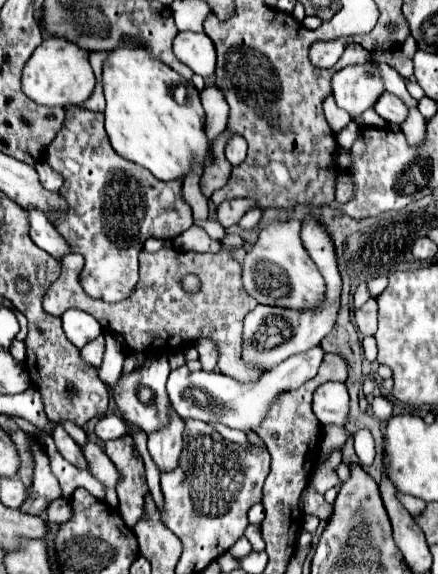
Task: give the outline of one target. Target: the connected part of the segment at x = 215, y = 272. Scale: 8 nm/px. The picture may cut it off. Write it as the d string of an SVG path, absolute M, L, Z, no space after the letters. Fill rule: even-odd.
M162 248L158 252L142 250L138 286L130 298L118 304L94 300L82 290L79 275L83 267L84 258L81 254L70 253L62 258L62 274L44 296L44 310L48 314L60 316L66 312L66 308L80 308L92 314L100 324L106 322L112 332L124 336L128 350L132 350L138 358L138 366L150 356L148 350L172 350L172 342L188 342L196 340L198 336L206 336L212 338L220 348L218 370L222 374L230 374L240 382L256 380L262 374L246 368L240 360L242 320L252 308L258 306L258 302L242 288L242 268L226 250L216 254L182 252L176 248ZM188 272L196 274L202 282L200 292L194 296L180 288L180 282Z

